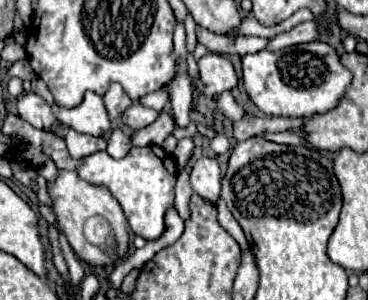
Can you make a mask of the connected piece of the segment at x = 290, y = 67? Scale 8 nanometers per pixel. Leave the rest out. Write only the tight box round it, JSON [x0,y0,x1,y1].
[242,41,352,117]

